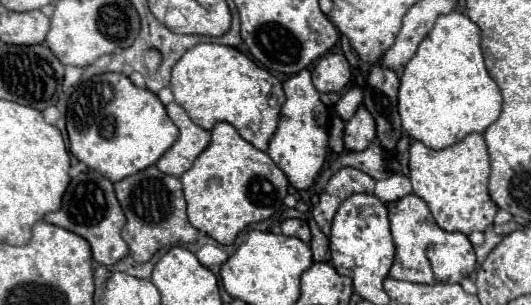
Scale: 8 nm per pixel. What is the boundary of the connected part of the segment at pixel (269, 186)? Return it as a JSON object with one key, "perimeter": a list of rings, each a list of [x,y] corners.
{"perimeter":[[[219,122],[211,130],[209,146],[199,154],[193,168],[181,176],[181,182],[189,222],[219,244],[233,244],[243,228],[267,220],[275,206],[281,206],[289,188],[283,170],[265,152],[245,142],[227,122]]]}

